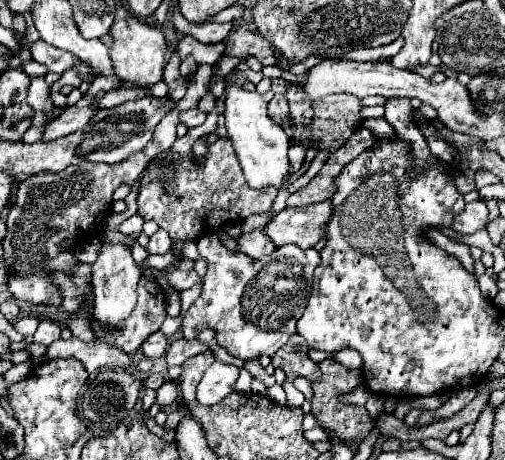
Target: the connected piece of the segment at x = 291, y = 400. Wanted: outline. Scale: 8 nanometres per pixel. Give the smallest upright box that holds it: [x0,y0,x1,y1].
[284,381,304,407]

